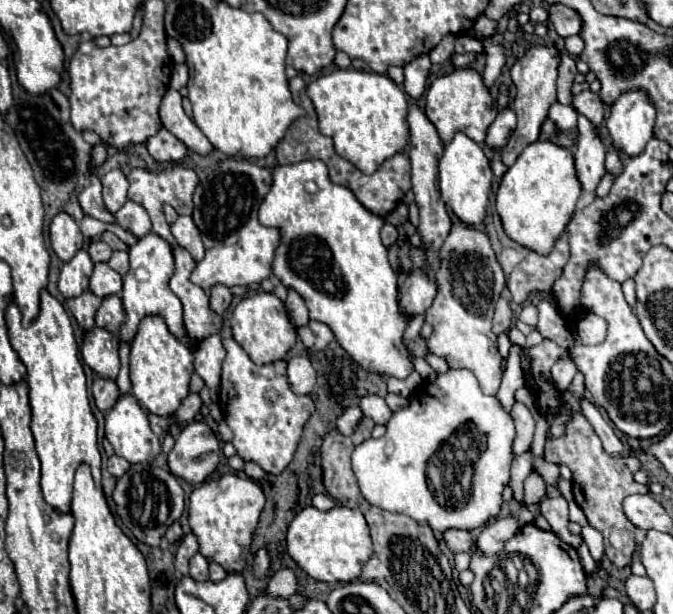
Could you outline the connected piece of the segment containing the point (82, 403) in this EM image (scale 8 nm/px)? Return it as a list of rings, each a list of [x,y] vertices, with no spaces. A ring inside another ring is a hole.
[[[46,289],[42,291],[40,315],[30,327],[22,327],[20,311],[14,303],[6,309],[6,325],[10,345],[26,365],[30,407],[32,407],[32,433],[36,441],[36,453],[42,463],[42,493],[48,505],[70,511],[74,471],[80,463],[88,463],[94,481],[100,485],[100,451],[96,441],[96,419],[88,399],[86,375],[78,359],[78,345],[70,319],[58,299]]]

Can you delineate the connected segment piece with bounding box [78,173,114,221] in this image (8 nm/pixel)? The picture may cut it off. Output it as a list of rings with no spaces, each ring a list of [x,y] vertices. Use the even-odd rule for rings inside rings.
[[[94,173],[88,175],[88,185],[78,193],[78,203],[86,215],[100,221],[114,221],[114,215],[108,213],[102,201],[102,183]]]

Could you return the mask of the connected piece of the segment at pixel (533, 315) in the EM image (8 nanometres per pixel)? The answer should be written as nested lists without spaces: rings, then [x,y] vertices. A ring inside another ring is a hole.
[[[532,303],[524,305],[524,309],[520,313],[520,321],[528,323],[528,325],[536,325],[536,319],[538,319],[538,307],[532,305]]]

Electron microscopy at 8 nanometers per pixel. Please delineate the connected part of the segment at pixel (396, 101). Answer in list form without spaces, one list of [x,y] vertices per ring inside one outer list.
[[[354,67],[334,69],[312,81],[306,91],[318,113],[320,133],[330,135],[336,153],[366,175],[374,173],[388,157],[406,147],[409,139],[406,93],[388,75],[358,71]]]

